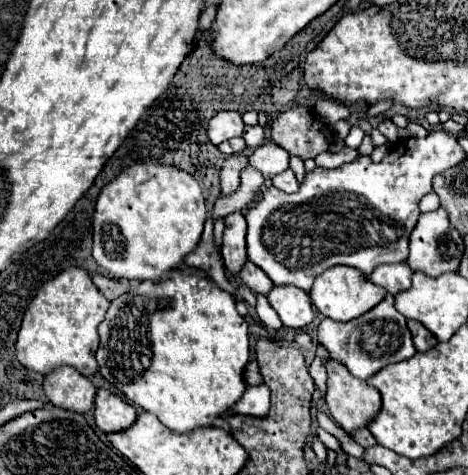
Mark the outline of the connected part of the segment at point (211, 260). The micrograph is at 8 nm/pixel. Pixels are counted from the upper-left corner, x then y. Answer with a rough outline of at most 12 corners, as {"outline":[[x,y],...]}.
{"outline":[[214,219],[206,221],[200,245],[184,263],[206,271],[220,289],[238,295],[226,277],[214,241]]}

